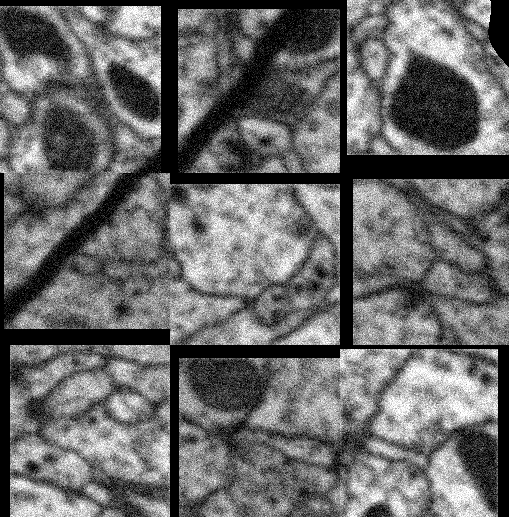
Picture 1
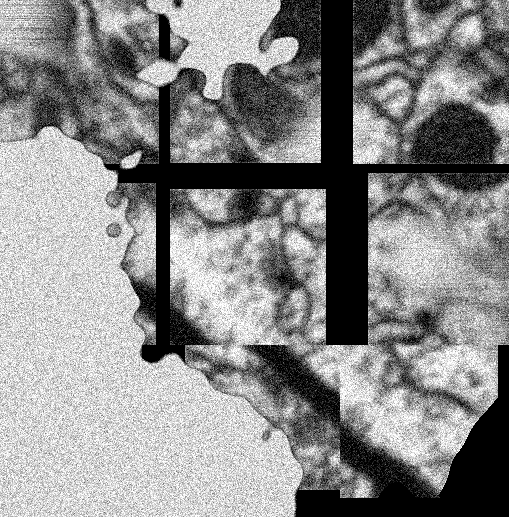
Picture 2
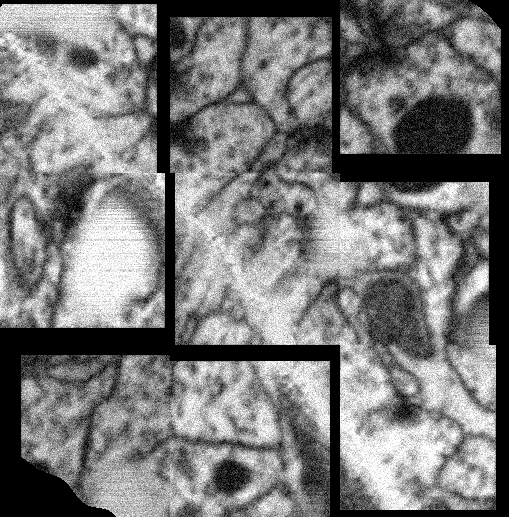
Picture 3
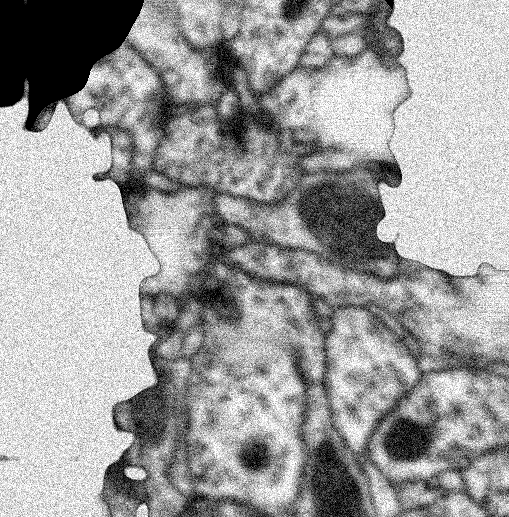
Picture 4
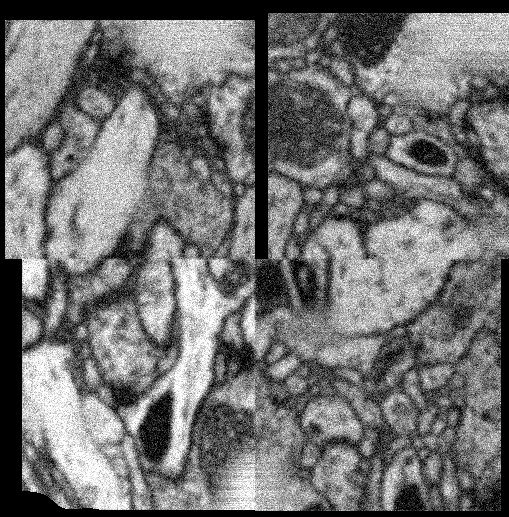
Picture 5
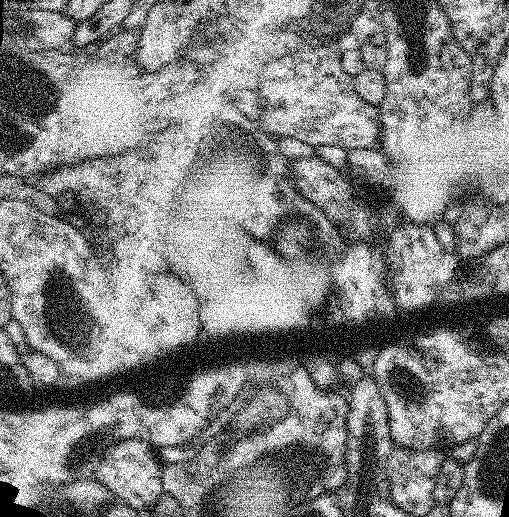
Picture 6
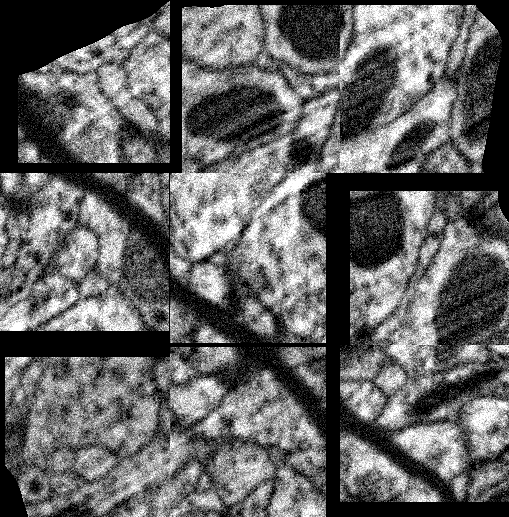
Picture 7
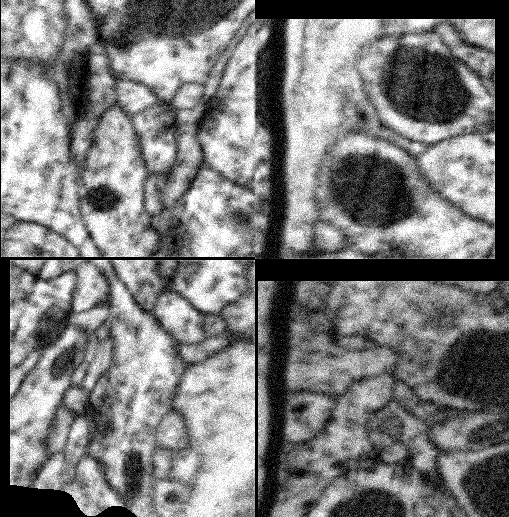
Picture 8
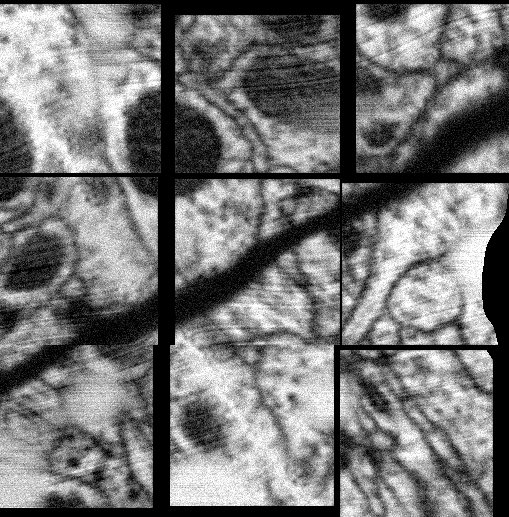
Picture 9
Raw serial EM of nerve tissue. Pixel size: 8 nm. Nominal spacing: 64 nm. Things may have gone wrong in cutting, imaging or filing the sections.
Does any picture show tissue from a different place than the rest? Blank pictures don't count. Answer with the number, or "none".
5

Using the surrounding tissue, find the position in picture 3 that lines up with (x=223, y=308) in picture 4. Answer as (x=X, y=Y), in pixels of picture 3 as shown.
(x=311, y=259)

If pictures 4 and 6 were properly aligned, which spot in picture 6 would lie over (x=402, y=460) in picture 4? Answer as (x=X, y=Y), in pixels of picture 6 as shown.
(x=70, y=355)

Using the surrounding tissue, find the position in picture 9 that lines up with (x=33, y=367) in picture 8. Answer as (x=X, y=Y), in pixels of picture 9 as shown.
(x=417, y=422)

